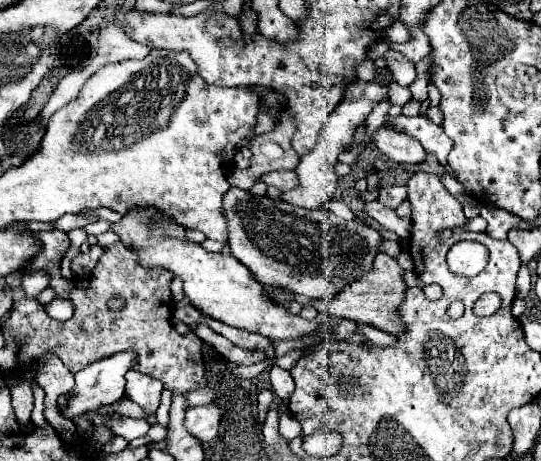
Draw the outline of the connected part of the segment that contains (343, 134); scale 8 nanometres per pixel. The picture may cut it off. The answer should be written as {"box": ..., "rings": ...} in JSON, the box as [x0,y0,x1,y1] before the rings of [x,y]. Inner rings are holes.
{"box":[281,69,389,211],"rings":[[[379,69],[377,73],[379,73],[379,75],[377,75],[375,83],[363,83],[363,81],[355,79],[353,83],[347,85],[345,95],[343,95],[341,103],[339,103],[339,107],[333,111],[331,119],[327,121],[327,125],[325,125],[325,129],[323,129],[323,133],[321,133],[319,147],[315,147],[315,149],[309,151],[305,157],[301,157],[301,163],[299,163],[299,167],[295,169],[295,171],[297,171],[297,177],[299,177],[297,187],[291,189],[291,191],[287,191],[287,193],[283,193],[283,195],[281,195],[281,201],[291,203],[291,205],[297,205],[297,207],[303,207],[303,209],[307,209],[307,211],[315,211],[315,209],[323,209],[325,203],[333,197],[335,187],[337,187],[337,175],[333,173],[333,165],[337,163],[339,153],[343,153],[343,145],[353,139],[355,127],[361,125],[361,123],[367,119],[367,115],[371,113],[371,109],[373,109],[379,101],[383,101],[383,99],[389,97],[387,87],[381,87],[381,85],[379,85],[379,79],[381,79],[383,71]]]}

